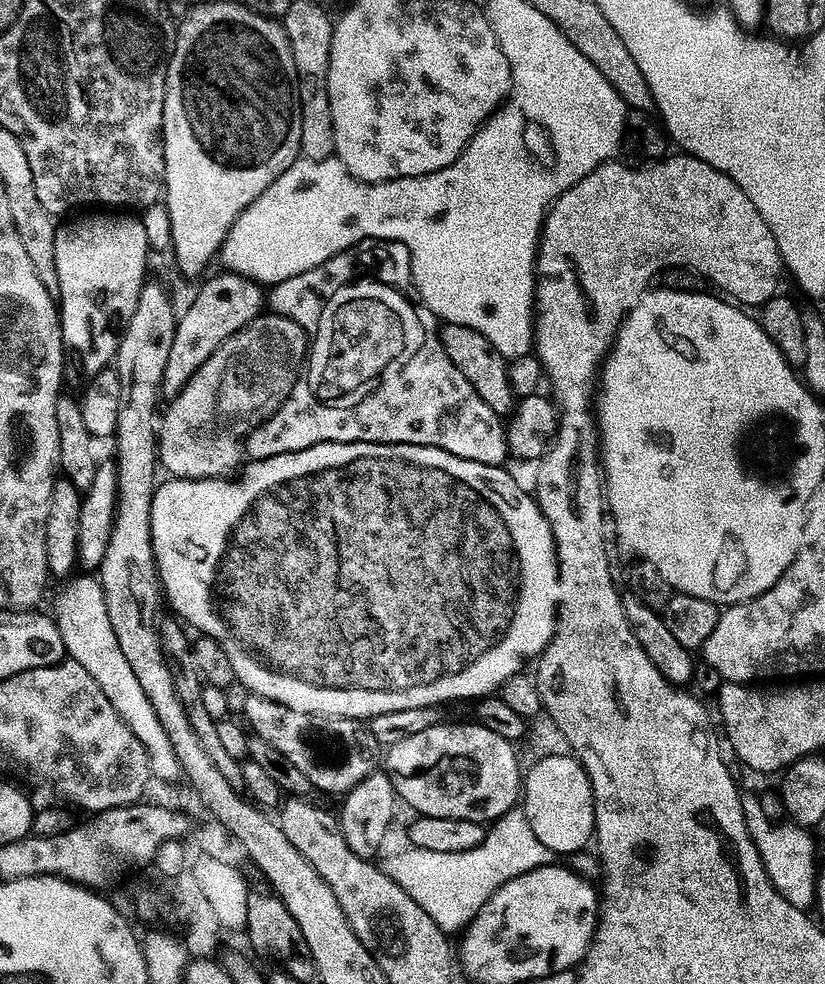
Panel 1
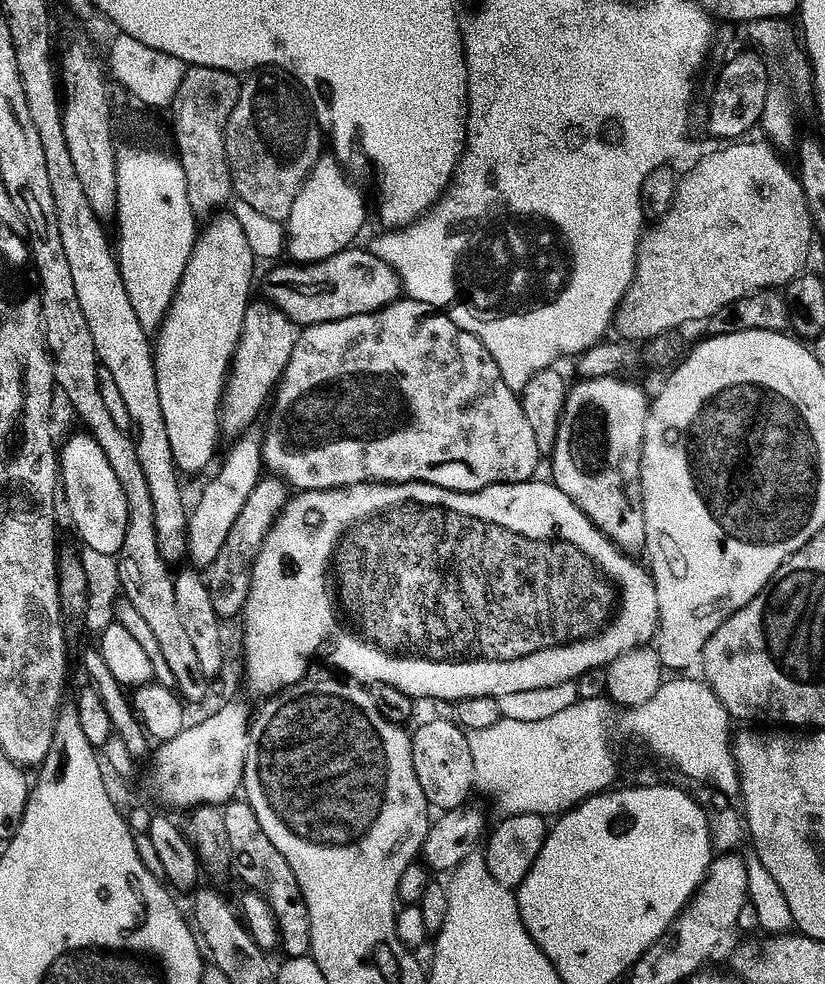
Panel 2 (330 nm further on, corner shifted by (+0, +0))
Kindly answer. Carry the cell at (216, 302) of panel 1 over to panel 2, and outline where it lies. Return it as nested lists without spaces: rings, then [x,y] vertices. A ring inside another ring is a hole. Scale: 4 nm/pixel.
[[[351,246],[344,252],[334,254],[333,257],[318,261],[317,264],[286,263],[285,268],[276,268],[268,276],[268,295],[266,300],[275,305],[280,312],[294,321],[297,326],[309,324],[325,324],[326,322],[338,322],[346,318],[354,318],[362,314],[374,314],[378,310],[388,308],[395,304],[402,296],[400,275],[390,265],[382,262],[371,250]]]

